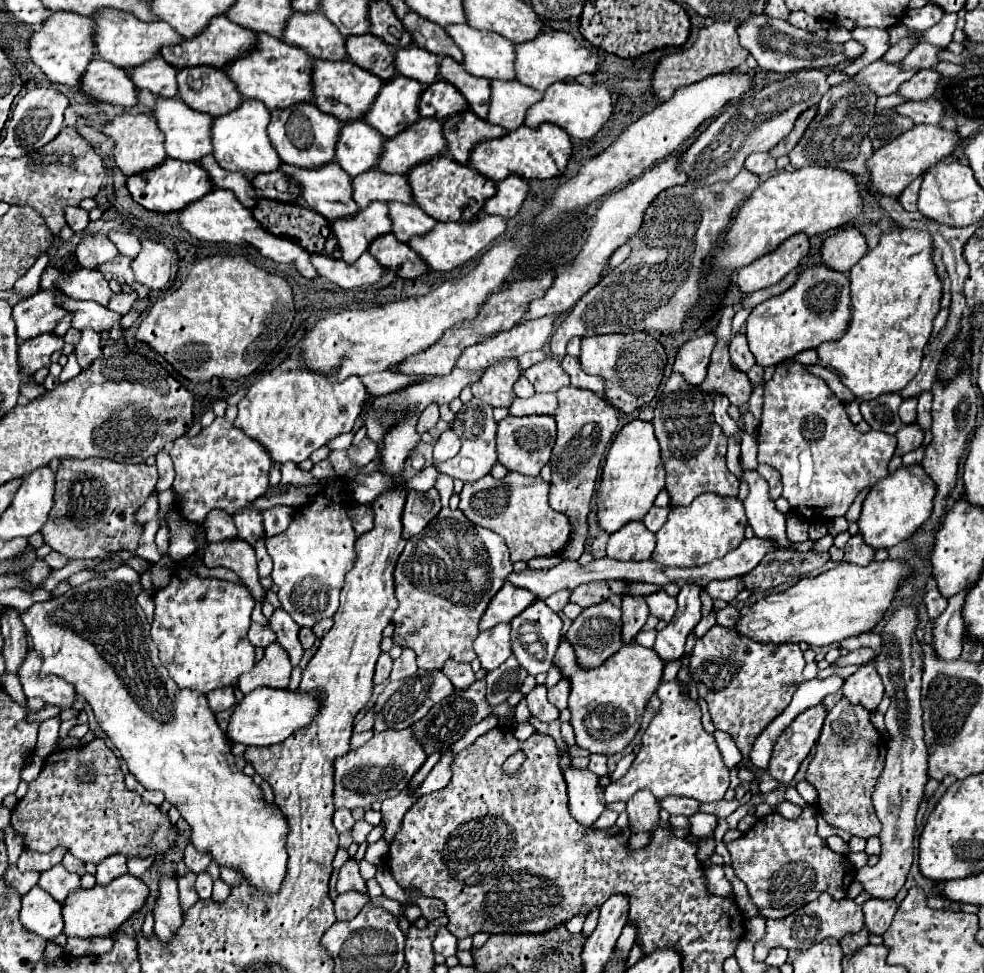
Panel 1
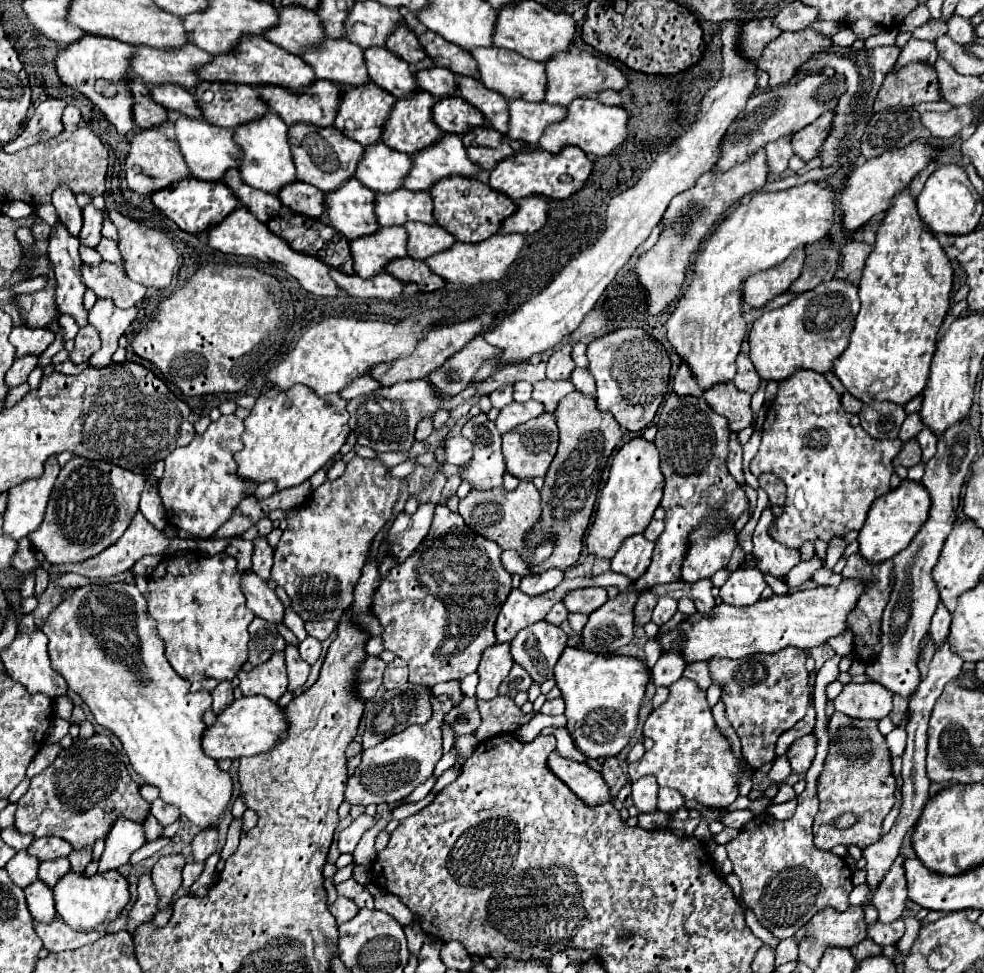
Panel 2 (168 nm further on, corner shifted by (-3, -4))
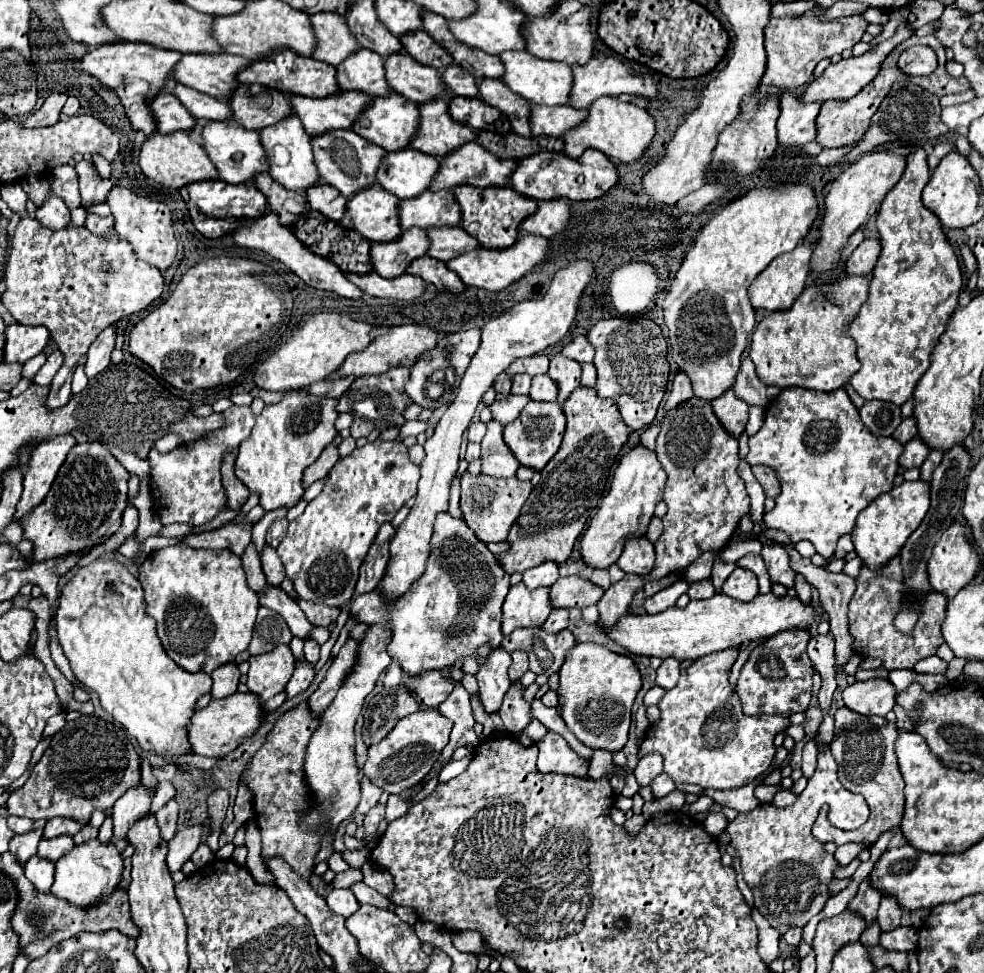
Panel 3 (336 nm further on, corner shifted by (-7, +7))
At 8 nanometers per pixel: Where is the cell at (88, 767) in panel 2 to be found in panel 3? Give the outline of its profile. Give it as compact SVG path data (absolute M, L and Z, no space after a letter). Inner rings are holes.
M81 715L53 735L51 747L33 767L23 787L15 789L7 801L9 815L29 819L65 817L89 823L93 811L111 811L113 803L131 787L141 783L139 755L127 731L117 723L107 723L95 715Z

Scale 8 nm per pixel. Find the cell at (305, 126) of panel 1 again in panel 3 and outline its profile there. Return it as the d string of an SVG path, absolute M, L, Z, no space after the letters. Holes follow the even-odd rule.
M333 129L325 131L323 135L311 137L311 147L313 147L313 157L315 157L315 167L319 171L319 179L333 185L339 193L345 197L353 195L355 191L363 187L371 187L377 183L375 171L387 151L383 151L379 145L363 139L351 129Z

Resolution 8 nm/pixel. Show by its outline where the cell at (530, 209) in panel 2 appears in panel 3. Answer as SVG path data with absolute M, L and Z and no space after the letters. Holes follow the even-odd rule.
M549 199L549 201L539 201L537 211L523 219L519 229L533 233L533 235L543 235L551 237L559 231L569 221L569 203L567 199Z

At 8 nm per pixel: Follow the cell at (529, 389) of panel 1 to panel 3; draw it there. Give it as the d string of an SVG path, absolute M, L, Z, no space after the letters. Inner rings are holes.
M521 373L521 375L515 375L513 377L513 393L517 395L527 395L529 393L529 387L531 387L531 375L527 373Z

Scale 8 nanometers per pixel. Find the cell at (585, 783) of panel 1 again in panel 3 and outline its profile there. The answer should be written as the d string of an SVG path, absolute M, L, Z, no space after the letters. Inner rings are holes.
M549 731L541 741L537 741L537 747L539 747L539 761L537 761L539 771L567 773L581 779L589 777L589 759L579 757L561 735Z

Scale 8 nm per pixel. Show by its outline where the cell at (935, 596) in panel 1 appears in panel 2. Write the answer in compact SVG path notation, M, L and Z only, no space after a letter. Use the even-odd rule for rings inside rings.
M939 604L937 612L933 616L931 628L929 628L929 634L931 634L935 646L941 646L945 642L945 638L949 634L949 624L951 624L951 614L947 612L947 608L943 604Z

